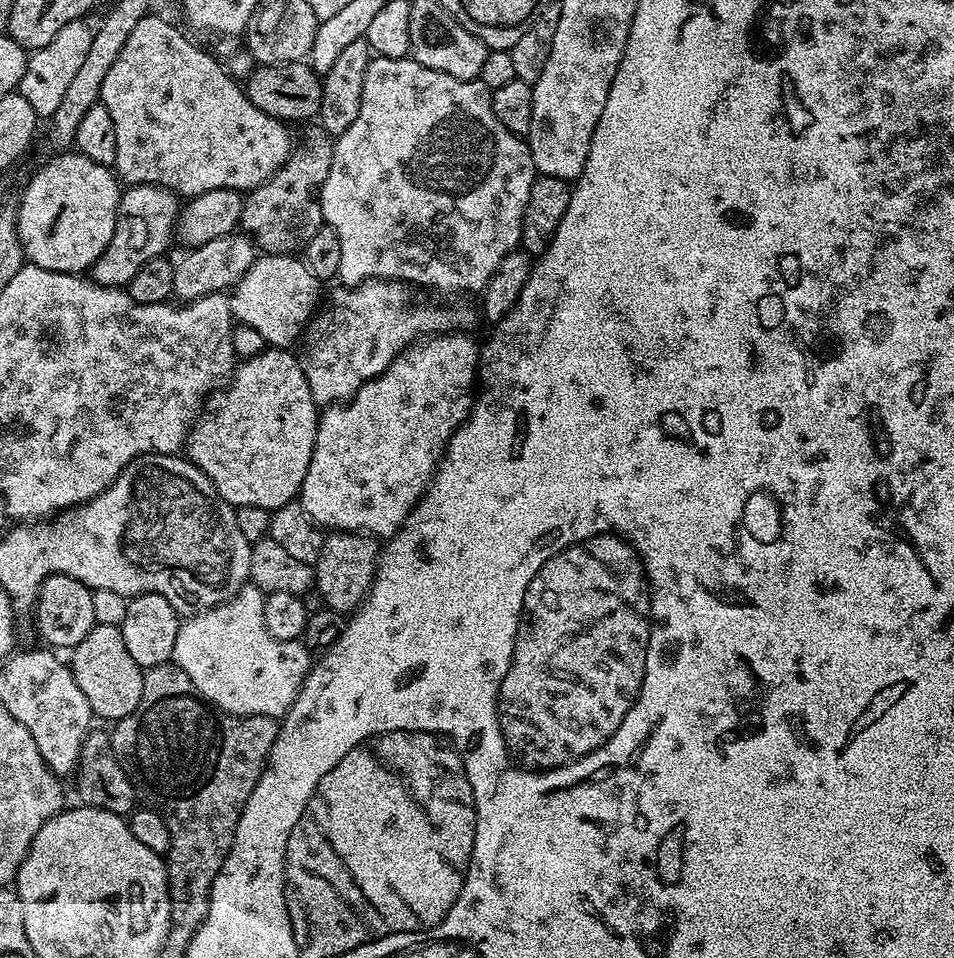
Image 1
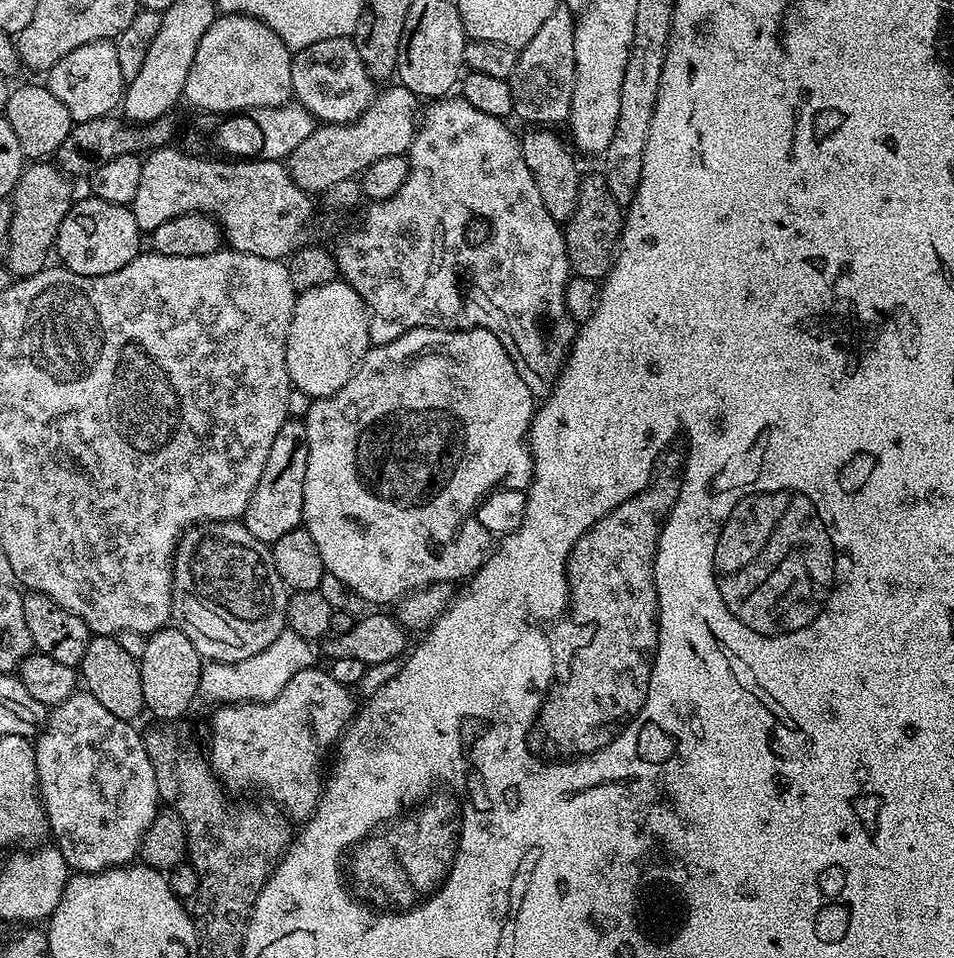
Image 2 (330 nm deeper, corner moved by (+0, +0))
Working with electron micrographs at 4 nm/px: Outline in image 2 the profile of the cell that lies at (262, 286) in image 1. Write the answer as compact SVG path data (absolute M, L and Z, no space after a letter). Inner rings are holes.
M342 278L326 282L326 286L314 286L299 293L290 318L290 330L286 334L286 370L292 379L293 389L297 393L305 392L308 398L333 396L349 378L356 373L356 367L363 360L370 347L370 330L368 329L368 307L364 300Z

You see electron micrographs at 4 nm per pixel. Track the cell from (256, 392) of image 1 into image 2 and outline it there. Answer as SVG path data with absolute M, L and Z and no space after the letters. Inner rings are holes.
M290 418L278 430L274 443L270 445L270 458L266 458L266 470L262 470L262 478L246 506L242 522L254 538L271 546L282 534L290 534L290 530L301 527L304 511L304 487L306 486L306 426L303 419Z

